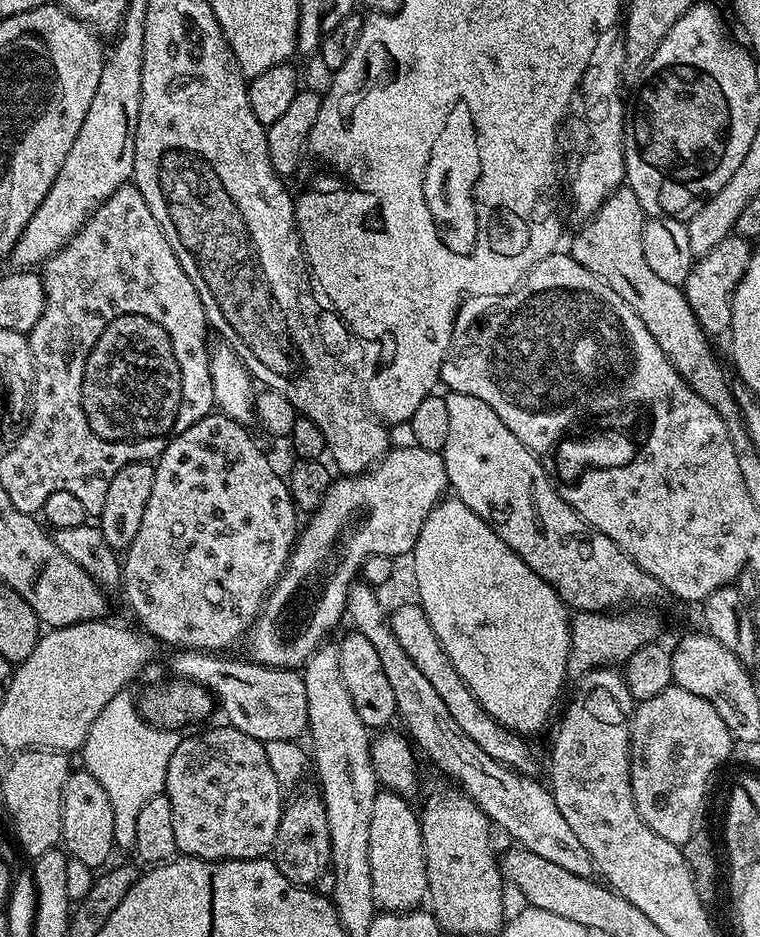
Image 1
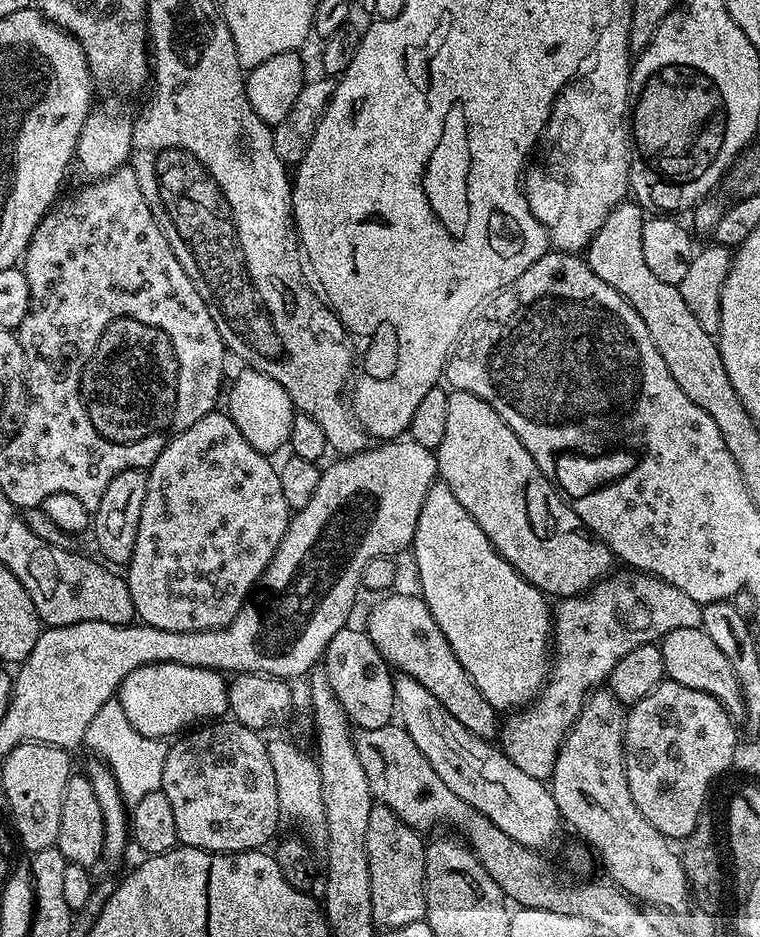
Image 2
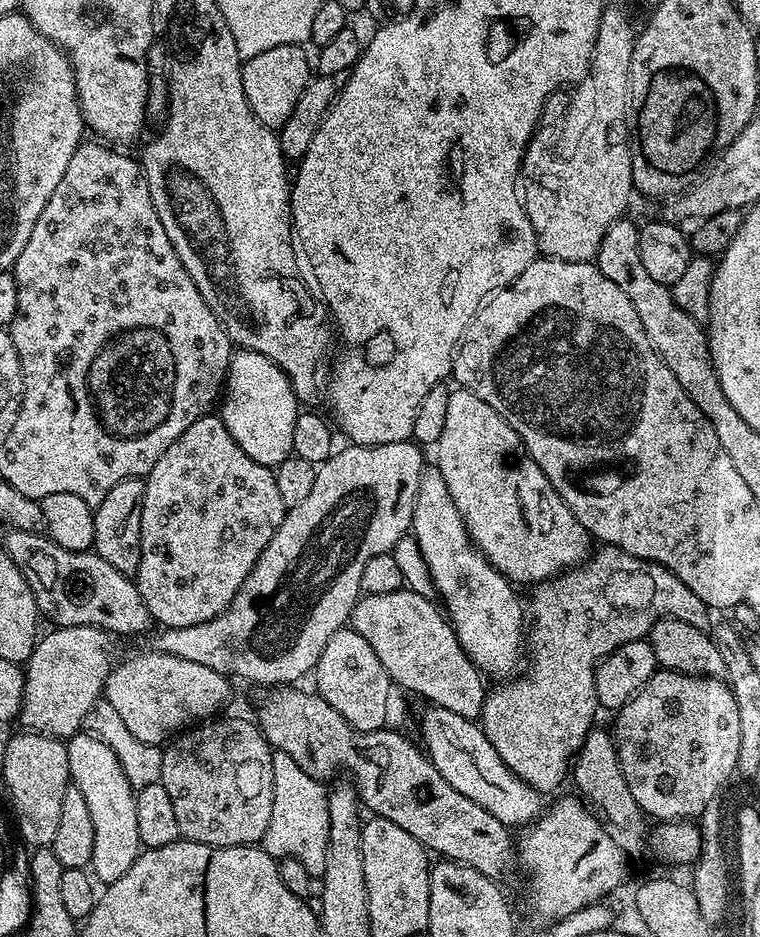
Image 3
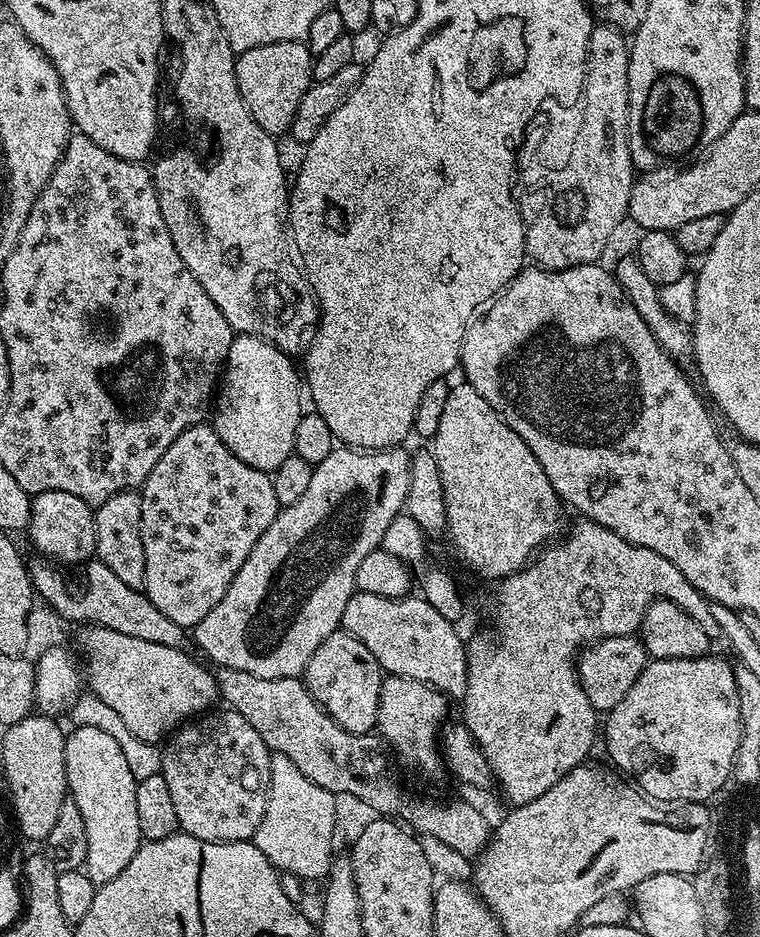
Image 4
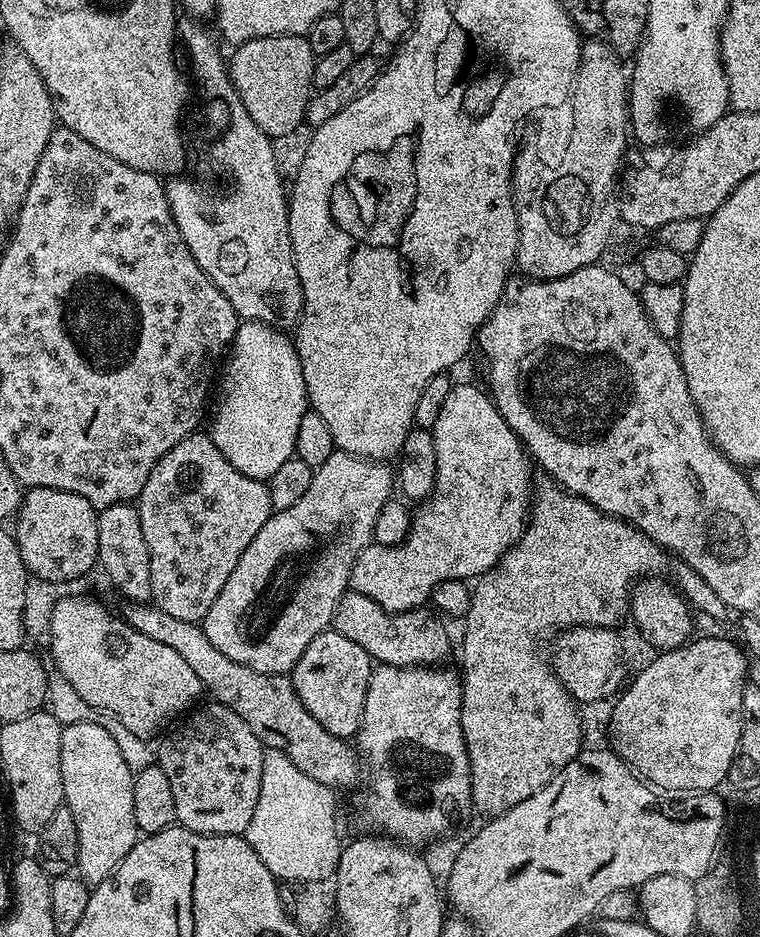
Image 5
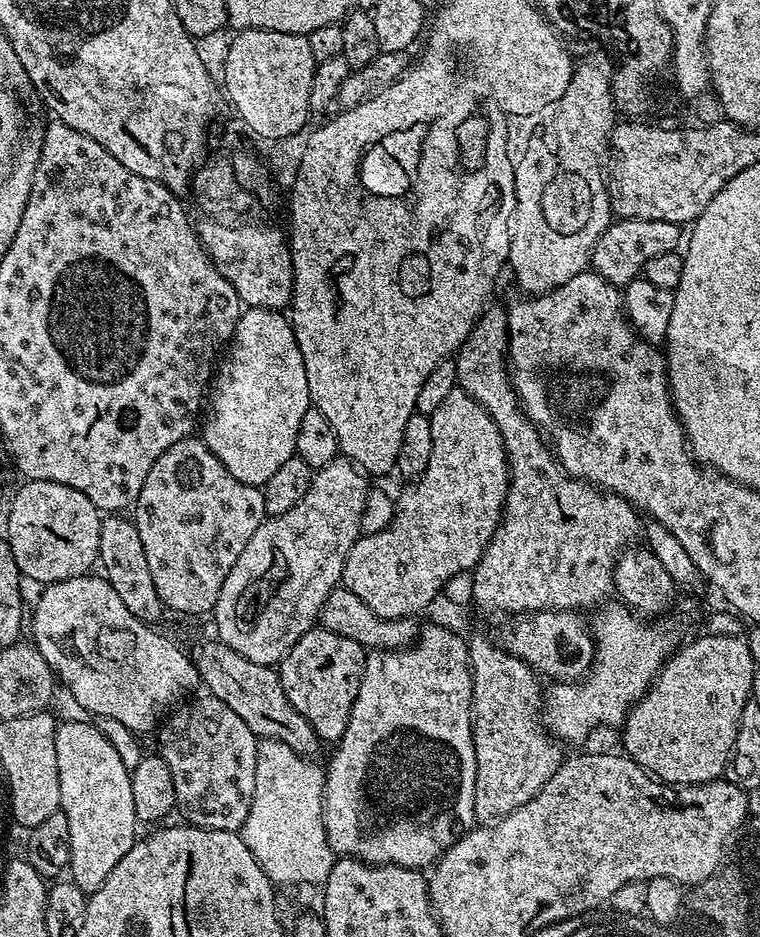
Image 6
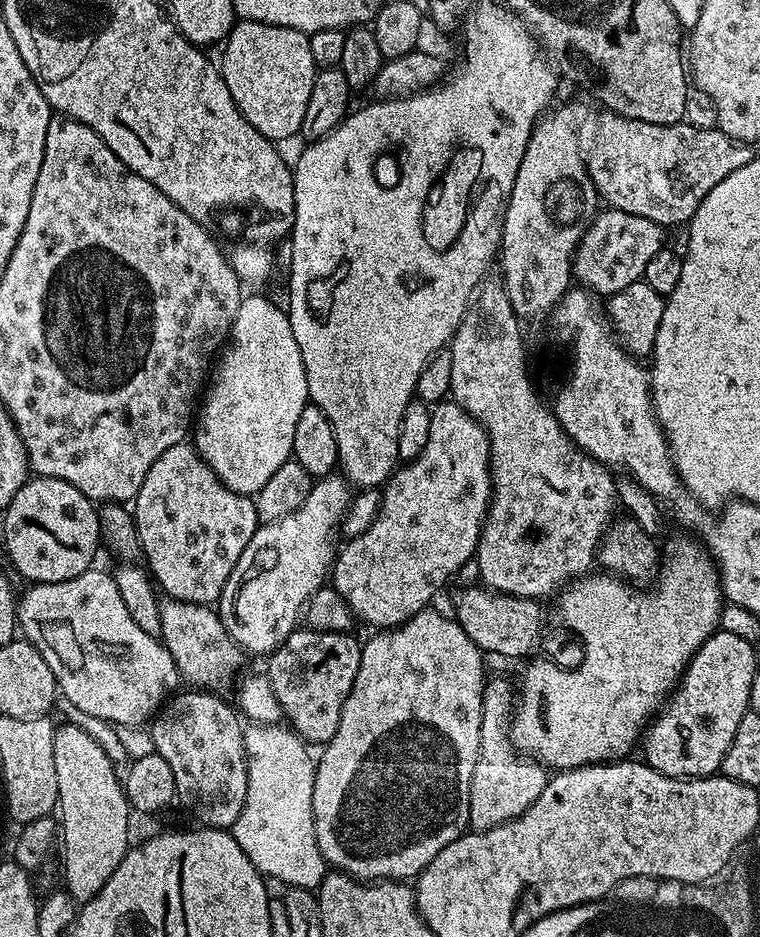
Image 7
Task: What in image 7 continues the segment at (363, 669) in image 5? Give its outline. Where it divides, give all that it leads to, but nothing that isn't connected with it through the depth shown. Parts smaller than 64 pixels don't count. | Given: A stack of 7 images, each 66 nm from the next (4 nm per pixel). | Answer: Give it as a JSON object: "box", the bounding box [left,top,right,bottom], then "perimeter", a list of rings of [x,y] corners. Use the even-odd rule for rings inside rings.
{"box":[266,630,361,746],"perimeter":[[[297,630],[289,634],[286,640],[278,645],[276,651],[267,657],[268,669],[266,669],[266,675],[270,682],[270,686],[274,686],[274,696],[278,698],[280,711],[283,714],[283,717],[286,720],[289,720],[287,723],[291,725],[295,733],[301,738],[301,740],[307,742],[309,745],[313,746],[313,744],[317,744],[317,746],[323,746],[334,738],[334,734],[338,730],[338,722],[342,718],[342,706],[346,702],[346,698],[354,686],[354,678],[358,678],[361,647],[361,641],[359,639],[356,641],[355,638],[352,637],[352,634],[349,634],[348,632],[314,632],[311,630]]]}

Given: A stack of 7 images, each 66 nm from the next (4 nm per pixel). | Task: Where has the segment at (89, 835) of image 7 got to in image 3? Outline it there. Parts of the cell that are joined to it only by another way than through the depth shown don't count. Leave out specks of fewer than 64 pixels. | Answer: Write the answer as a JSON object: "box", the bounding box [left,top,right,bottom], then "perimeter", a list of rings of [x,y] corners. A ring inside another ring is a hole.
{"box":[66,730,142,885],"perimeter":[[[81,730],[66,740],[68,746],[68,775],[71,783],[82,790],[90,819],[94,822],[94,854],[90,872],[101,885],[118,882],[130,866],[140,857],[142,845],[138,838],[138,810],[136,809],[136,789],[126,778],[118,756],[102,738]]]}

